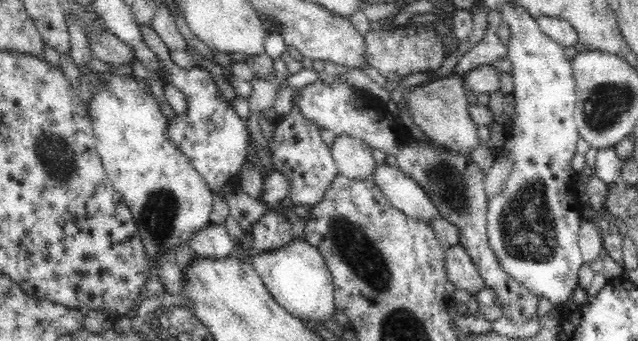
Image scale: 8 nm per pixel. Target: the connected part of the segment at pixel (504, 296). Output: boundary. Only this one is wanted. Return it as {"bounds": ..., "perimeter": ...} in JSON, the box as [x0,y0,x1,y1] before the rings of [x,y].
{"bounds":[292,76,537,323],"perimeter":[[[335,76],[331,84],[319,80],[307,84],[300,89],[300,95],[293,97],[292,102],[297,105],[302,117],[314,122],[320,130],[327,130],[336,136],[346,134],[361,139],[373,150],[386,152],[388,156],[395,154],[398,160],[397,168],[416,180],[417,184],[428,192],[435,207],[440,209],[441,216],[459,227],[459,244],[472,256],[481,280],[485,281],[485,287],[493,289],[499,305],[503,306],[503,317],[517,323],[533,318],[537,314],[537,295],[505,272],[497,261],[495,251],[489,246],[486,231],[489,200],[484,189],[483,171],[464,154],[446,150],[442,145],[437,148],[436,143],[421,142],[407,136],[405,126],[391,107],[381,106],[379,101],[371,98],[371,94],[367,94],[367,90],[357,90],[357,87]]]}

